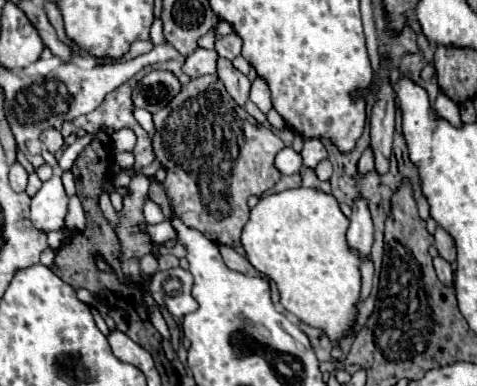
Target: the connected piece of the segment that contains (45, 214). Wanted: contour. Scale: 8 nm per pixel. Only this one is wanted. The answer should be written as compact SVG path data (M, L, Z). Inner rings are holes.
M53 175L49 181L43 183L43 187L31 199L31 221L33 221L33 225L45 233L49 233L49 231L73 233L65 225L67 203L69 203L69 197L63 189L61 177Z

